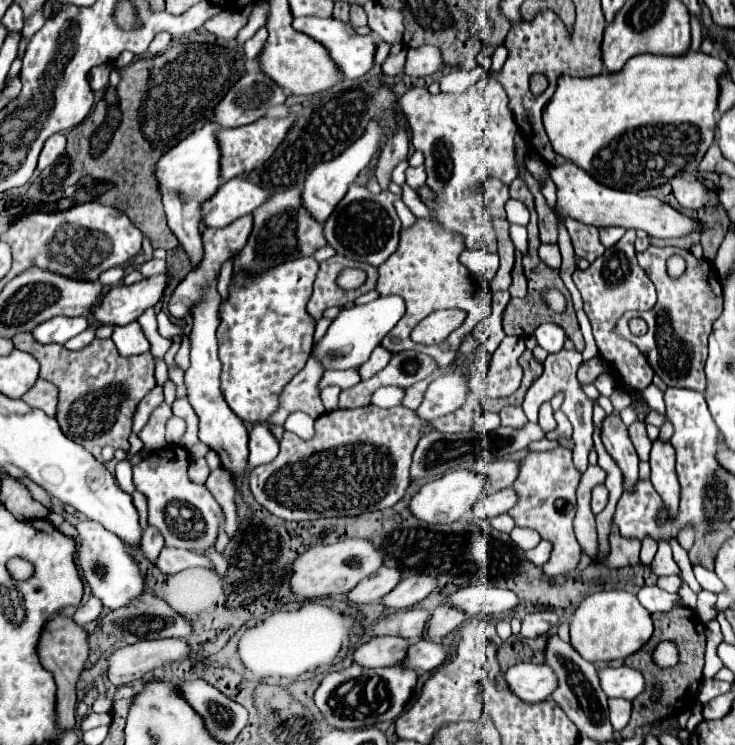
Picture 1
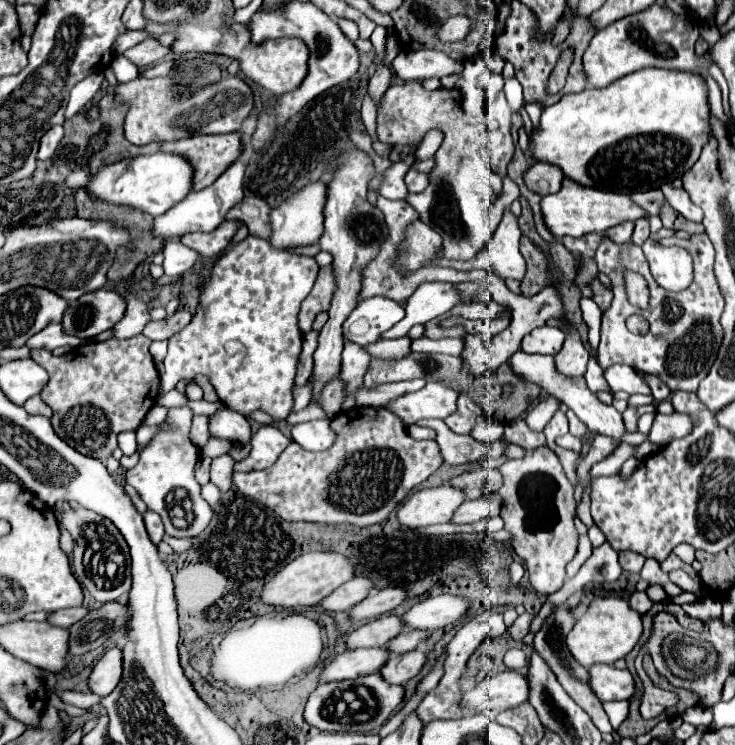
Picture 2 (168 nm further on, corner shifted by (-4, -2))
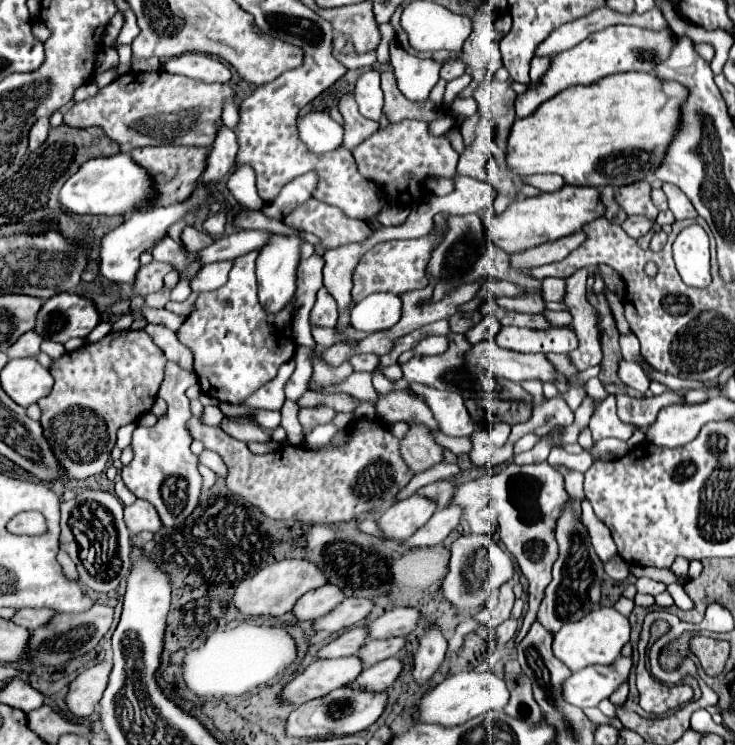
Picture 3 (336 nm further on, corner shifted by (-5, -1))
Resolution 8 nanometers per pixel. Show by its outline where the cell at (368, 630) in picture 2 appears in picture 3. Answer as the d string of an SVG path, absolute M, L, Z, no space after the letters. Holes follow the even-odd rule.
M366 627L348 629L340 637L318 649L316 659L336 659L336 657L356 655L358 649L364 645L364 641L366 641Z

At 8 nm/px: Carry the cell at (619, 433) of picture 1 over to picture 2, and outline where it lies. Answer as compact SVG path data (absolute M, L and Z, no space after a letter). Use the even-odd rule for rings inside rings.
M515 352L511 358L509 358L509 364L513 366L513 370L527 378L527 380L533 380L537 382L547 394L559 398L563 404L567 404L591 430L603 434L603 436L609 436L617 442L621 442L621 436L627 432L625 424L623 424L623 418L621 414L611 408L611 406L605 406L603 402L597 400L597 396L587 388L585 384L585 378L567 378L567 376L561 376L555 372L555 362L553 362L553 356L545 356L545 354L525 354L525 352Z

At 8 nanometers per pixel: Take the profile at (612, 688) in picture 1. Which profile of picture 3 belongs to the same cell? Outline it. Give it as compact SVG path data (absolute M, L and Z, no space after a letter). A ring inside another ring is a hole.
M620 656L614 665L590 665L572 673L562 685L564 701L580 709L596 707L602 699L610 697L622 681L628 679L632 664L630 657Z

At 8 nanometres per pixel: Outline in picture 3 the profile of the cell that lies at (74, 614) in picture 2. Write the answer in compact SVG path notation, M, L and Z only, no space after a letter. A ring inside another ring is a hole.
M18 609L10 621L14 621L20 627L34 629L34 627L40 627L42 623L48 623L52 615L54 611L50 609Z

